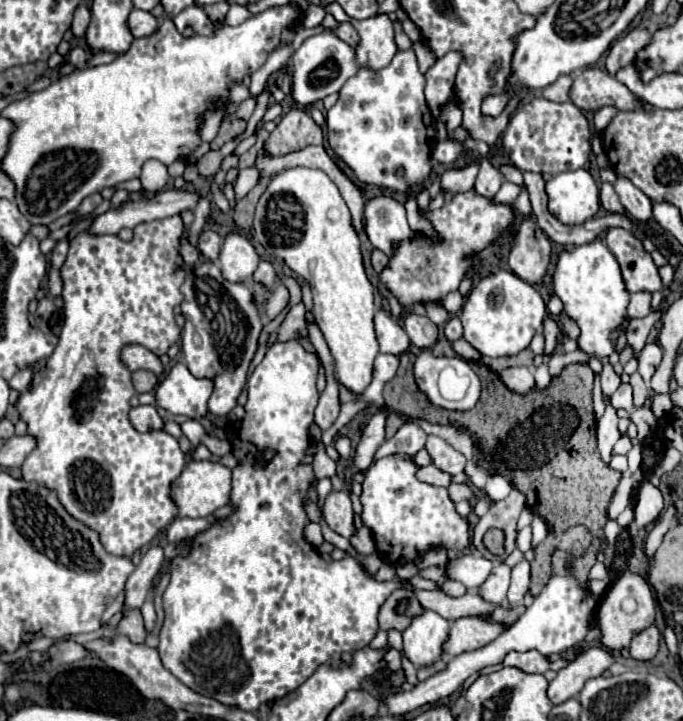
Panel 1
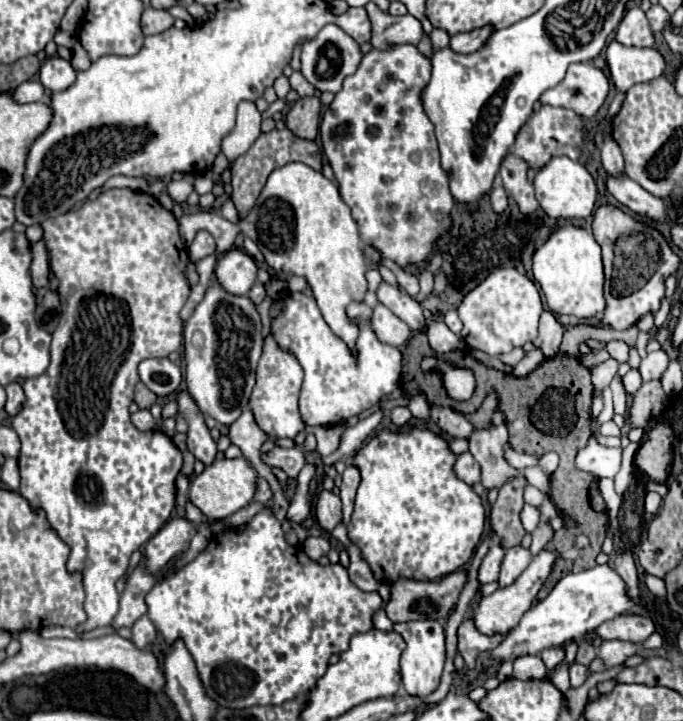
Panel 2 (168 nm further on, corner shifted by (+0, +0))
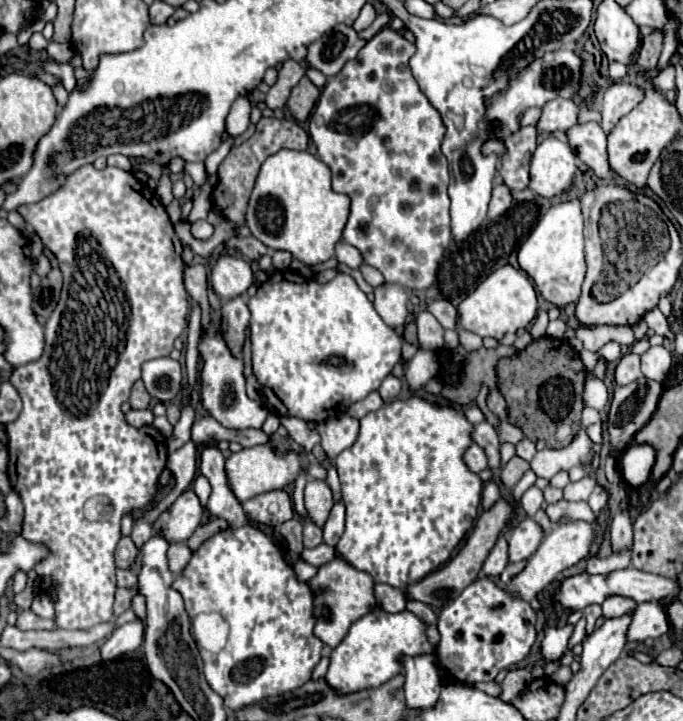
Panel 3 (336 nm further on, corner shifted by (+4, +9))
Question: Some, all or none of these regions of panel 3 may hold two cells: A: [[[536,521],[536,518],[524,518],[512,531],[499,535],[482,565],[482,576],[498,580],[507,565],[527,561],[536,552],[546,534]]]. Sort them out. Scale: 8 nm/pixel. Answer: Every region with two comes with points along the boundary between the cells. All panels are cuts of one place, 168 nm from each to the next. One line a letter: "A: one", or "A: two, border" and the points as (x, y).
A: two, border (506, 534), (507, 562), (509, 564)

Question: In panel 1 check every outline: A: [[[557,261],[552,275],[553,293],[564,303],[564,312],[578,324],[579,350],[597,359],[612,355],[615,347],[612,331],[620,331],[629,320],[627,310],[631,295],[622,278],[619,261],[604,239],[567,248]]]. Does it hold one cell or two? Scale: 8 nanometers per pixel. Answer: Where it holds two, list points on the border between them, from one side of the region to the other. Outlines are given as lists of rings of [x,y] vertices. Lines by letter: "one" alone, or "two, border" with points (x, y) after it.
A: one

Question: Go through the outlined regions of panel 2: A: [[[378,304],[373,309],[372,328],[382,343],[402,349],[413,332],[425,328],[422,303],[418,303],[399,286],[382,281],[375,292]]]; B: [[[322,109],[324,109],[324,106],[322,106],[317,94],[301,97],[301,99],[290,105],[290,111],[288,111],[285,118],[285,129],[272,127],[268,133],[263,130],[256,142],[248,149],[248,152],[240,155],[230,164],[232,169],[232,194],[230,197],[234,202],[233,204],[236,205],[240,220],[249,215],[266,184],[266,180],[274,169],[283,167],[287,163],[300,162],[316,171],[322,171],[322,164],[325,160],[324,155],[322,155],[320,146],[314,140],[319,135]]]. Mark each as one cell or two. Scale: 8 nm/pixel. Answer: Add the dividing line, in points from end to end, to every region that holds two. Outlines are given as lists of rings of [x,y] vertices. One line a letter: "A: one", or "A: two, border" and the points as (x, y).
A: two, border (379, 302), (389, 308), (413, 331)
B: two, border (286, 128), (289, 128), (302, 138), (314, 141)

